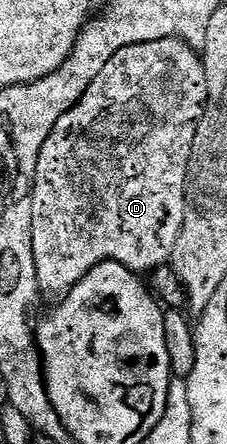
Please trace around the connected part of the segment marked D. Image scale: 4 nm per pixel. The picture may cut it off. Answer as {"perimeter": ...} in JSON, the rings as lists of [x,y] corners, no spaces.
{"perimeter":[[[169,36],[156,42],[144,42],[136,46],[124,46],[106,63],[104,70],[96,74],[96,82],[88,86],[84,98],[72,106],[52,126],[52,134],[48,134],[48,142],[40,150],[40,158],[36,162],[34,188],[30,191],[32,202],[32,254],[36,262],[36,278],[38,291],[46,292],[53,298],[61,298],[70,291],[76,282],[80,282],[96,266],[111,260],[129,268],[131,272],[149,274],[156,268],[169,265],[172,250],[176,250],[176,238],[180,238],[180,230],[184,226],[186,213],[186,175],[188,162],[192,158],[192,142],[196,138],[196,130],[200,118],[208,102],[208,78],[204,74],[201,55],[191,44],[184,43],[180,38]]]}

